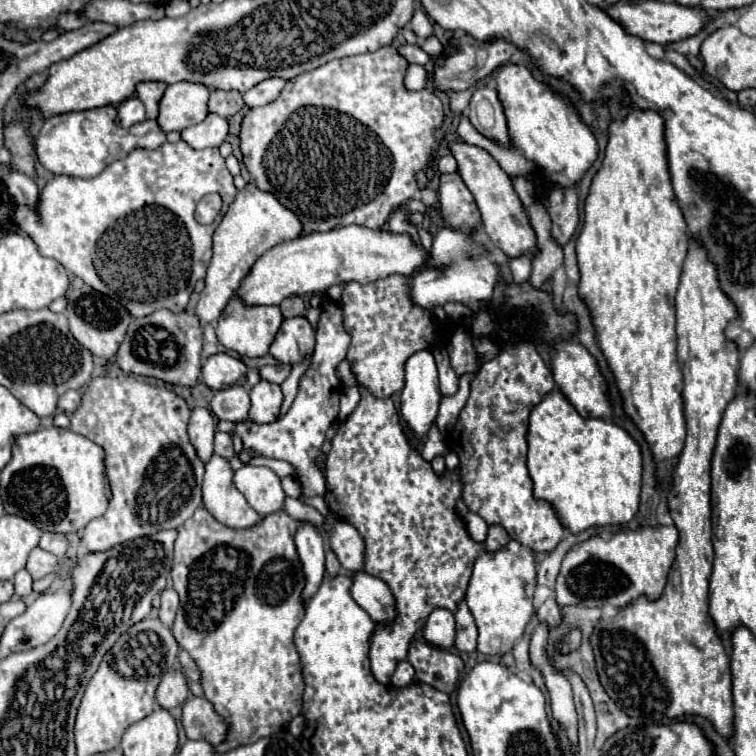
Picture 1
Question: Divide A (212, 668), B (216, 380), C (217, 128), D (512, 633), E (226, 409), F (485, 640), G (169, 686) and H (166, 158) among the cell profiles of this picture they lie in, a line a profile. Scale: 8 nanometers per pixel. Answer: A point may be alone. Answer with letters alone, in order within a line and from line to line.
A
B
C
D F
E
G
H

